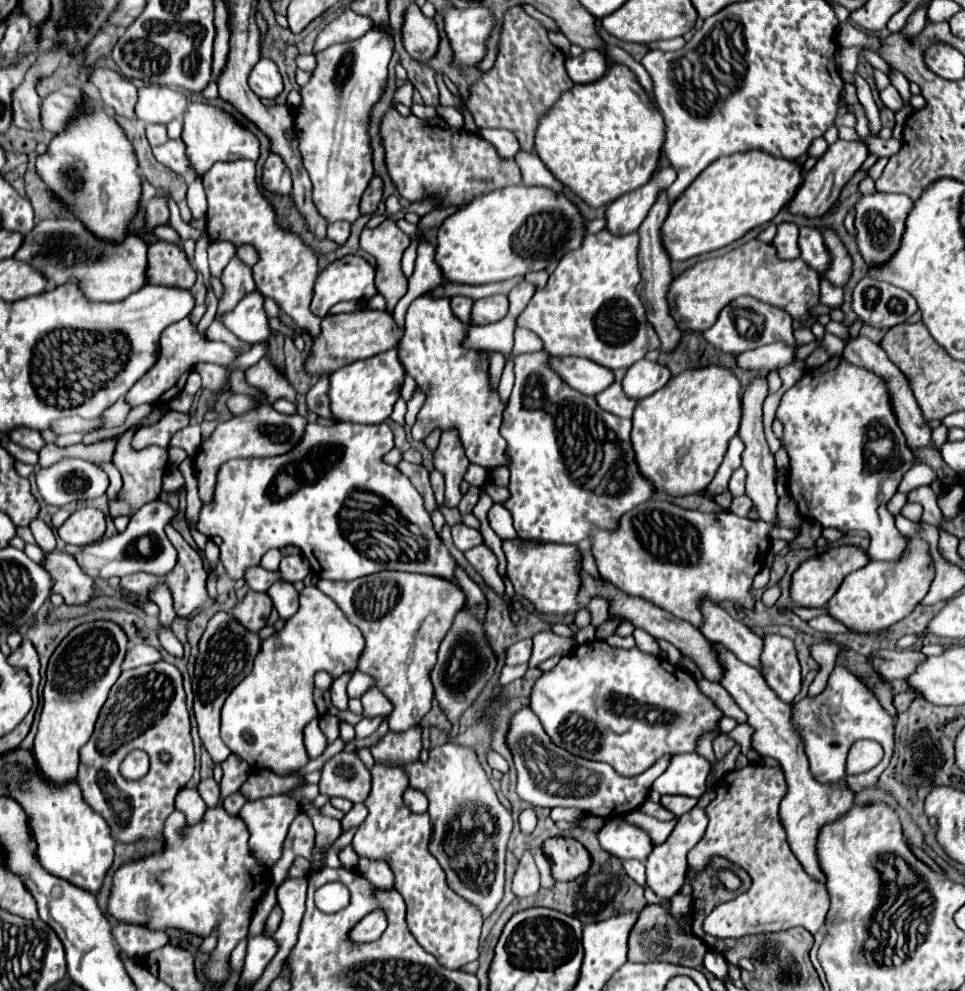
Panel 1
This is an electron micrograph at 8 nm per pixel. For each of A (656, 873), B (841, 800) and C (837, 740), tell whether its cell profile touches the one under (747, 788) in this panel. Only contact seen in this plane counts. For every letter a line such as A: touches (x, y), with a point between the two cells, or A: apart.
A: touches (692, 848)
B: touches (786, 832)
C: apart

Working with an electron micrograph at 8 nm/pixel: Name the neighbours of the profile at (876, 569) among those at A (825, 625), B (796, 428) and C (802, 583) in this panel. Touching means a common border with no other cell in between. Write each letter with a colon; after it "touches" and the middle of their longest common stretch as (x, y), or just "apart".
A: touches (838, 621)
B: touches (895, 560)
C: touches (844, 579)

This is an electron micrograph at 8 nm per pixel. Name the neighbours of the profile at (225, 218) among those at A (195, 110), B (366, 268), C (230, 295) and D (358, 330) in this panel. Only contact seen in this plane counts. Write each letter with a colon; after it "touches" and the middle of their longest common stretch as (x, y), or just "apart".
A: touches (229, 160)
B: touches (311, 299)
C: touches (253, 278)
D: touches (319, 329)

